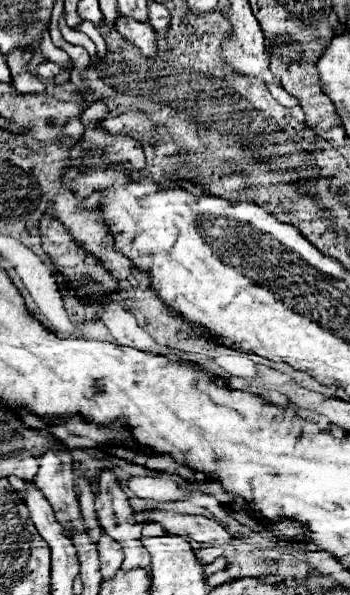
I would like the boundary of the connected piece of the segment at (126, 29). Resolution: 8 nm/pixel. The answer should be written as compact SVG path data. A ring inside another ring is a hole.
M118 16L114 28L128 38L132 44L136 44L146 56L154 56L156 54L156 40L154 40L154 28L148 22L138 22L132 20L128 16Z

